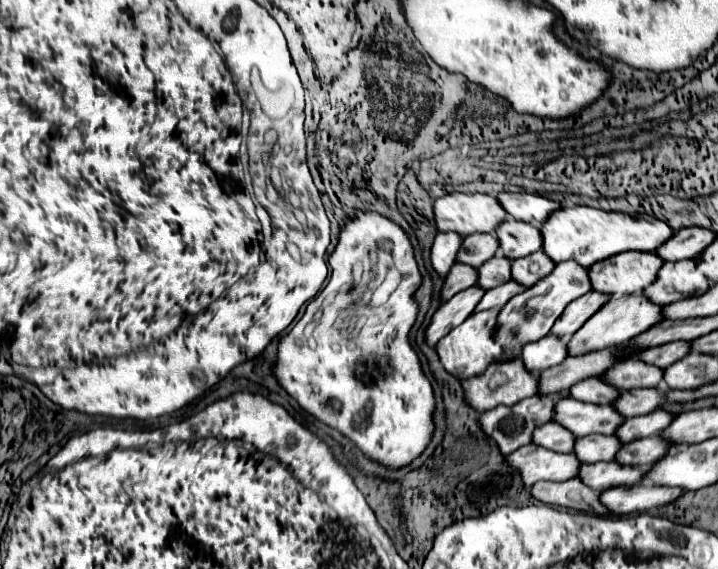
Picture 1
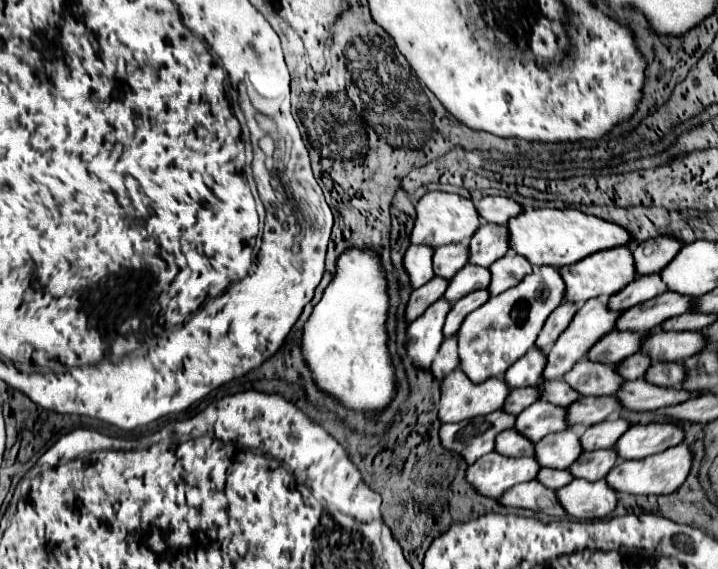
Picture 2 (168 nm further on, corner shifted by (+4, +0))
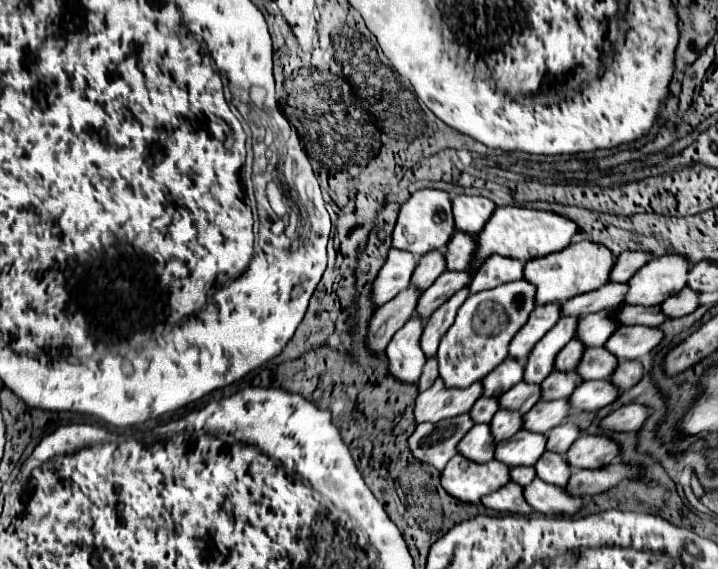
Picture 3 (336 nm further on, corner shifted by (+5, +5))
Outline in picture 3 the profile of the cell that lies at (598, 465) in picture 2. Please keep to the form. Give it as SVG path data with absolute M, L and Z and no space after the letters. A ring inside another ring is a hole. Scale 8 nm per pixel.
M547 451L547 455L543 455L543 459L539 459L535 469L539 471L539 479L543 479L547 483L563 485L563 487L567 485L567 481L571 479L571 473L573 473L573 467L565 459L565 455L559 455L553 451Z

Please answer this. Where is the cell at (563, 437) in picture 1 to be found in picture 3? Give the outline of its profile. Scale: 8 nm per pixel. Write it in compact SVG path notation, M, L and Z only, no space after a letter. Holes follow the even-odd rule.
M489 423L475 425L467 439L463 439L463 447L459 447L459 453L465 455L467 459L487 463L495 459L495 449L497 449L497 439L491 433Z

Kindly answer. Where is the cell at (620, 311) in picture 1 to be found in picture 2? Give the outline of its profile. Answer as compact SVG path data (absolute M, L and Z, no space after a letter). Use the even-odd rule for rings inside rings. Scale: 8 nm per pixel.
M596 298L596 300L588 300L572 318L572 322L568 324L568 328L560 334L560 338L554 342L554 346L550 348L550 352L546 354L546 366L542 372L544 380L556 380L562 378L578 360L582 360L586 356L586 352L592 348L592 344L596 344L600 340L600 336L608 334L614 330L614 322L616 322L618 312L608 310L606 298Z

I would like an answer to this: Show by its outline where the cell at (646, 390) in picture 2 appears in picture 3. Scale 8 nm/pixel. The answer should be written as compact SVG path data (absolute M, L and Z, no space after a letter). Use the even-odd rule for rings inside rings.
M585 381L575 395L569 397L573 409L579 411L599 411L607 405L613 405L619 399L621 391L609 381Z

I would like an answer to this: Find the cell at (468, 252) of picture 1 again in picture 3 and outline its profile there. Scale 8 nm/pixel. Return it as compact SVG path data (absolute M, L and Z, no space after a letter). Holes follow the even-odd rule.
M441 249L431 251L423 257L419 257L419 265L415 269L415 275L411 277L411 285L419 287L421 291L431 287L433 281L447 269L445 265L445 253Z

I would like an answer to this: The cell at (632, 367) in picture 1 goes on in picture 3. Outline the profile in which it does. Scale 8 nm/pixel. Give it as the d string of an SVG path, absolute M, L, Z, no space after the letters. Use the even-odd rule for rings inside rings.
M553 371L541 385L543 399L567 399L581 383L577 371Z

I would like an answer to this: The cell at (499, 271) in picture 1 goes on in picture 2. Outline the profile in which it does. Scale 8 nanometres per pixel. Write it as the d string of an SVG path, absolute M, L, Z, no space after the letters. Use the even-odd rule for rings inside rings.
M466 264L456 274L456 278L452 278L448 282L448 290L444 292L444 298L452 304L452 302L460 300L462 296L466 296L468 292L486 288L488 284L490 284L490 272L488 272L488 268L480 268L480 266Z

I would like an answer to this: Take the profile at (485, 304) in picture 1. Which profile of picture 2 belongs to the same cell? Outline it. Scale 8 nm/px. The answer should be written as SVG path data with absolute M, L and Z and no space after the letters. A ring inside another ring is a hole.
M476 290L476 292L470 292L468 296L460 298L458 302L454 302L448 316L446 316L446 322L444 322L444 338L452 338L458 332L466 314L480 308L488 298L490 298L488 290Z

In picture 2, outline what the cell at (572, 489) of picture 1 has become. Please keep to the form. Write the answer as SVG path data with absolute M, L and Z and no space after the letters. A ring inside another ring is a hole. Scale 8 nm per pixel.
M530 480L524 484L516 484L510 490L506 490L498 502L502 506L512 506L512 508L528 508L528 510L540 510L550 516L566 518L566 512L562 506L556 502L554 490L542 486L538 480Z

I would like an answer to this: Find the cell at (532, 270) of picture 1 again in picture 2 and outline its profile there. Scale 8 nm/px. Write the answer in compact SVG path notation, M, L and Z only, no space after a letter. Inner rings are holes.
M508 252L508 256L496 260L488 270L492 270L492 284L488 284L488 292L490 296L498 296L520 284L520 280L532 272L532 264L524 256Z

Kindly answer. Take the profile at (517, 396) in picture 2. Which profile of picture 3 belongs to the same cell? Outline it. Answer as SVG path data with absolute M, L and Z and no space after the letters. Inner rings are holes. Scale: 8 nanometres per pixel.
M481 397L471 409L471 417L475 417L475 423L489 423L499 409L499 397Z

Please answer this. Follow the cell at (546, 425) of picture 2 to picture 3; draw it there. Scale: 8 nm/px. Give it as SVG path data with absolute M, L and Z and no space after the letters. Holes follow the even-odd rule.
M501 409L495 413L495 419L491 421L491 429L495 433L495 439L511 439L515 433L523 431L523 413Z

